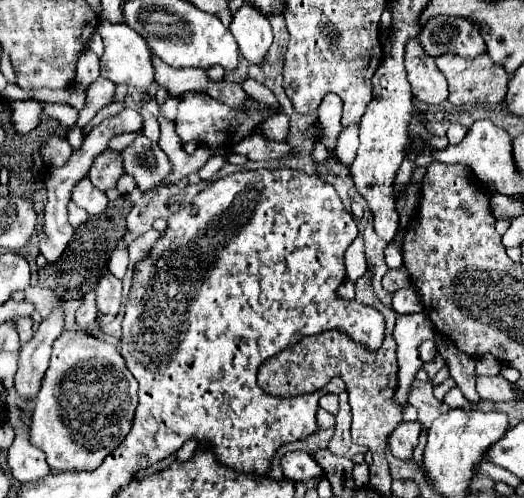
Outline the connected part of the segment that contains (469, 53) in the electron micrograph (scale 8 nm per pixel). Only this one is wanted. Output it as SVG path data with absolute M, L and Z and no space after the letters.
M434 16L430 18L420 36L422 48L432 58L442 54L458 54L462 58L476 58L486 52L480 30L474 22L460 16Z

